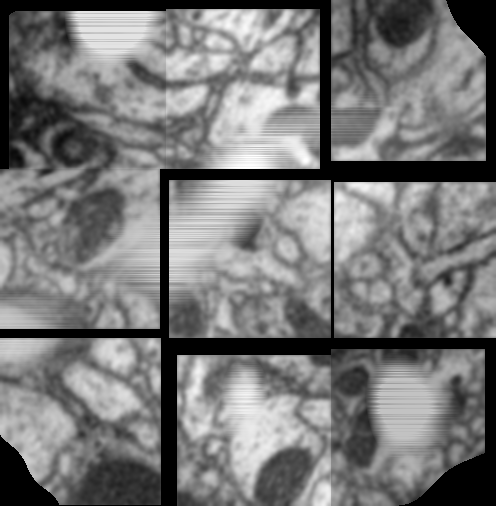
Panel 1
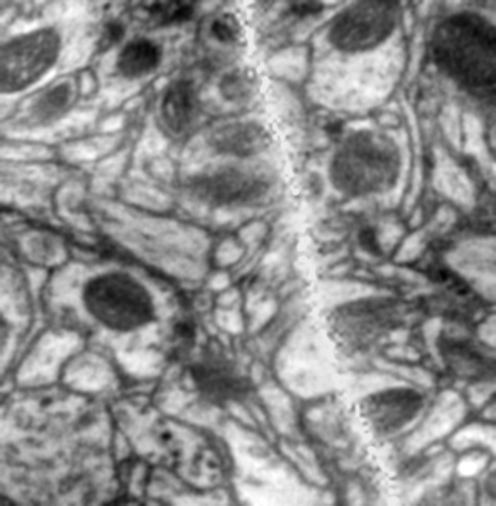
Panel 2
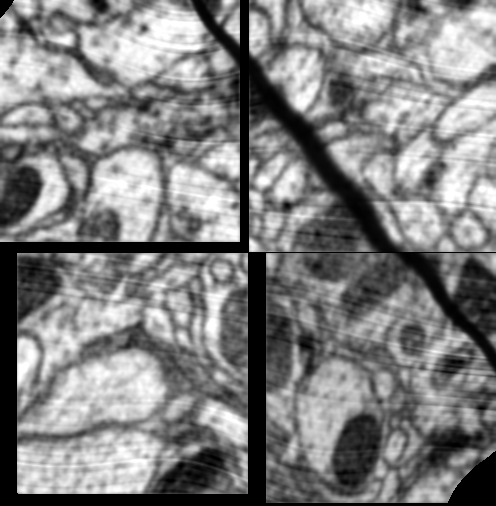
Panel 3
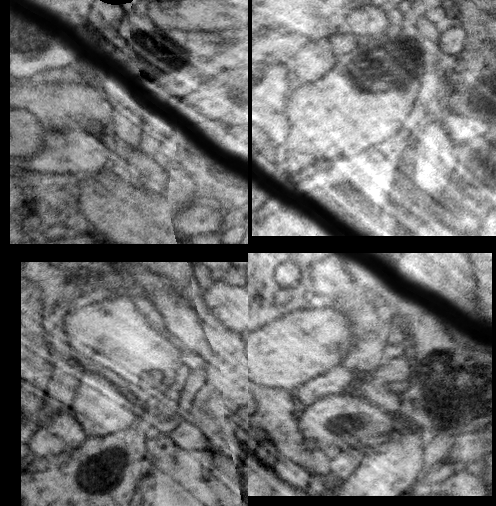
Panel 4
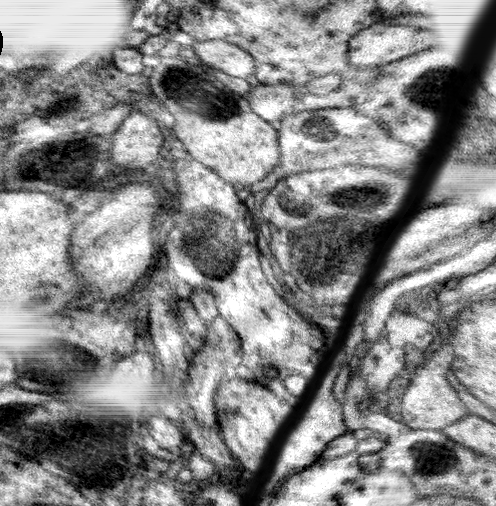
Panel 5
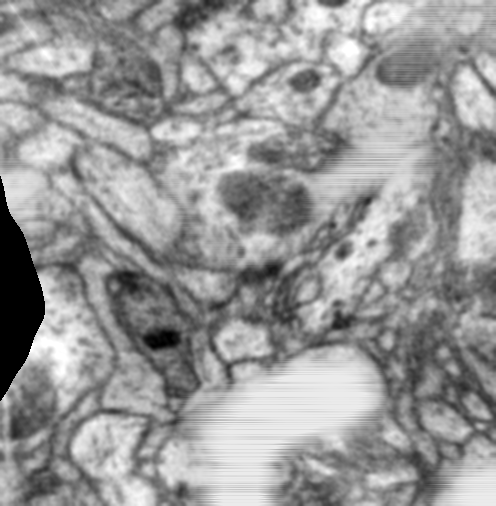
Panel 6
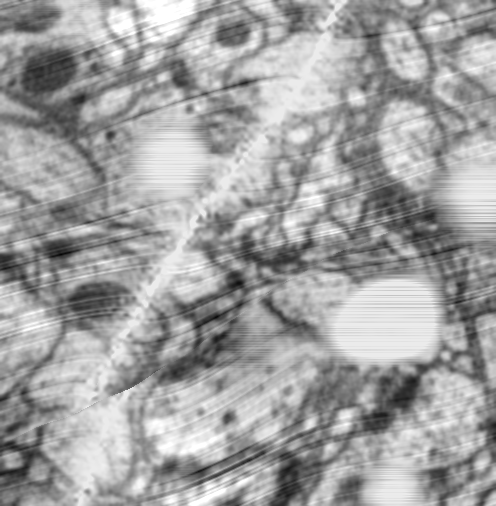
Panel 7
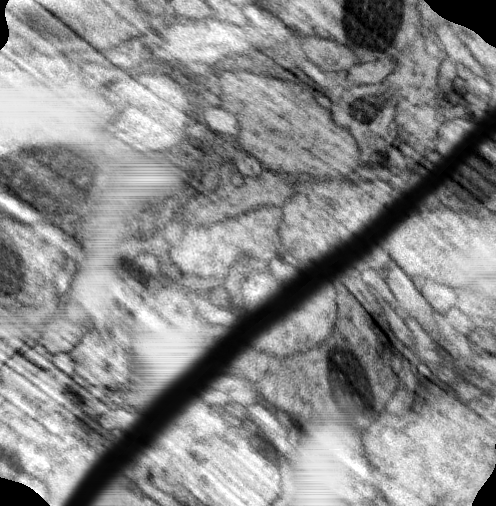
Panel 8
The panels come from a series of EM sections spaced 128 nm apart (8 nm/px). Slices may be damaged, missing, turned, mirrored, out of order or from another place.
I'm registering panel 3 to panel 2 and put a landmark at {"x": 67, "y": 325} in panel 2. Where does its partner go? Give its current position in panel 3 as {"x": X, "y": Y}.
{"x": 286, "y": 44}

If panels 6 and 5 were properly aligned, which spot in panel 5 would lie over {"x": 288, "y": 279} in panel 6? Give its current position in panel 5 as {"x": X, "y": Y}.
{"x": 313, "y": 322}

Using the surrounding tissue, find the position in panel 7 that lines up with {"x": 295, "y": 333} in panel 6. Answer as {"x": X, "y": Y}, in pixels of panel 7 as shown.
{"x": 260, "y": 273}

